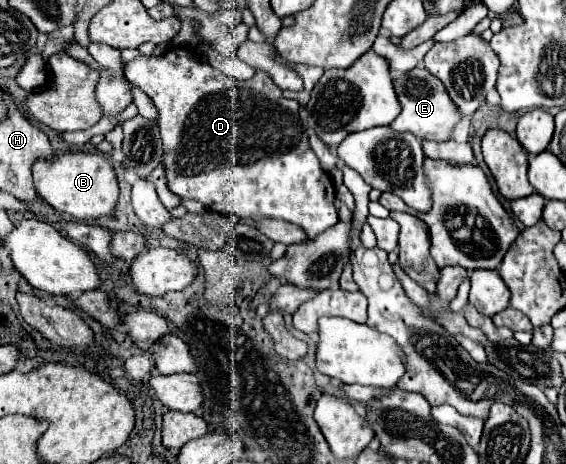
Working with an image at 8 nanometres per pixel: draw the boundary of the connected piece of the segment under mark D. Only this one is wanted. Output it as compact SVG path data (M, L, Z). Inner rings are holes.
M175 47L175 49L167 51L167 53L163 53L161 57L141 55L141 57L133 59L133 61L129 61L125 65L125 75L129 77L131 83L139 83L139 89L151 97L151 101L155 103L155 107L159 111L159 121L157 123L159 123L159 129L161 129L161 139L163 139L163 149L165 149L163 163L165 163L165 169L167 169L169 189L175 195L197 199L197 201L201 201L211 211L229 213L229 215L239 217L239 219L253 219L255 221L255 219L261 219L261 217L277 217L277 219L283 219L283 221L299 225L307 233L309 239L313 239L315 235L319 235L321 231L325 231L327 227L331 227L331 225L335 225L339 221L335 205L333 205L333 199L335 199L333 181L321 169L317 155L309 147L309 137L305 133L305 127L301 127L301 119L299 119L299 103L285 99L281 95L281 89L273 83L273 79L271 79L269 73L257 69L255 75L251 79L247 79L247 81L231 79L223 71L215 69L213 65L209 65L209 61L203 59L199 53L193 55L193 51L187 49L187 47Z

